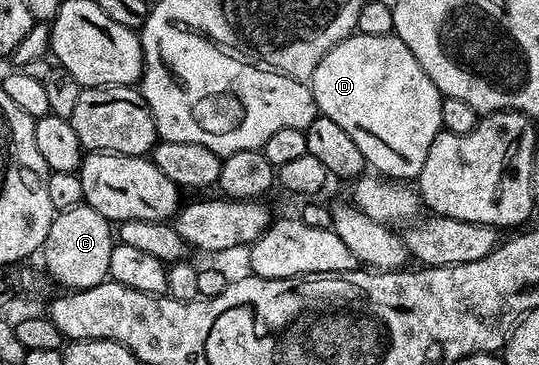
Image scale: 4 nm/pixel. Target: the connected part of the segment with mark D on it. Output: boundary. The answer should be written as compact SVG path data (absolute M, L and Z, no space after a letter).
M355 32L324 54L308 80L319 114L332 119L332 123L340 123L340 127L344 127L344 131L352 135L352 143L360 147L367 166L371 170L374 168L375 174L386 179L397 179L402 183L417 179L424 167L424 159L428 159L432 143L443 132L440 111L444 98L436 83L428 79L424 67L420 67L416 55L408 51L408 47L397 35Z

